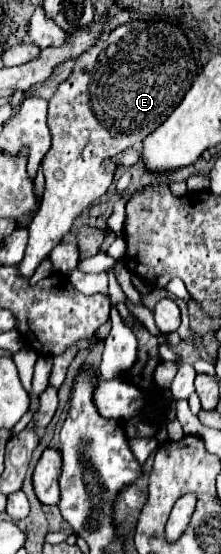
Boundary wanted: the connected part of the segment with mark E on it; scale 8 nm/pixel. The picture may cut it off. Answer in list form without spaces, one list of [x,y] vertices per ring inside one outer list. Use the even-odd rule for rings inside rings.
[[[130,21],[110,35],[90,47],[74,63],[74,69],[66,81],[62,81],[56,93],[48,101],[48,129],[52,135],[52,147],[42,159],[42,171],[46,177],[46,189],[40,203],[40,211],[32,219],[28,233],[30,241],[26,247],[26,257],[18,265],[22,277],[32,277],[40,261],[44,261],[50,251],[62,241],[70,231],[74,219],[98,197],[102,197],[112,179],[116,165],[104,165],[106,159],[116,157],[130,145],[140,145],[170,113],[180,99],[188,93],[192,79],[196,75],[196,59],[186,35],[168,21]]]

